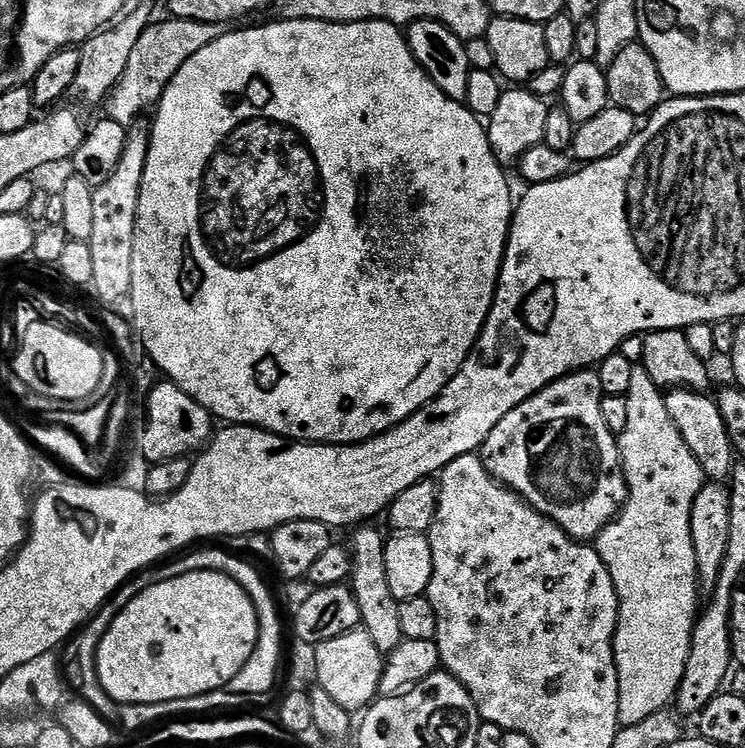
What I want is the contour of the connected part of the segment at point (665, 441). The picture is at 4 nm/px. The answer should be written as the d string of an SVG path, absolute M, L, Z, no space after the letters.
M643 370L633 371L626 399L628 421L626 430L618 437L618 447L624 481L628 484L628 501L621 508L619 516L600 531L594 547L618 594L616 637L612 639L618 674L618 718L621 725L634 726L650 718L650 714L665 711L675 701L676 689L686 670L692 625L698 615L698 581L694 546L690 542L690 510L692 497L704 487L706 477L664 413L664 396Z

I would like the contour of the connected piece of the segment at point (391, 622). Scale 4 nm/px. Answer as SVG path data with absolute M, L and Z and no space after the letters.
M360 526L353 531L356 533L352 536L352 544L350 543L352 554L350 587L358 604L360 622L364 632L370 634L370 639L373 640L374 646L378 646L381 654L387 654L399 646L401 640L404 639L404 635L402 634L402 626L398 622L398 601L394 598L394 594L390 594L390 582L386 582L386 562L384 561L384 545L386 540L385 537L380 537L378 529L368 527L372 526Z

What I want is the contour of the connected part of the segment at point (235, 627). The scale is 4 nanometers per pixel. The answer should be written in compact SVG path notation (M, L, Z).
M184 570L178 578L170 578L142 590L130 606L126 606L114 618L112 627L106 630L106 634L100 640L100 645L95 648L96 656L96 676L100 679L100 688L112 700L117 700L120 706L151 706L154 704L165 704L175 700L195 701L195 696L204 696L207 692L216 692L227 689L228 684L246 666L246 658L254 654L254 646L258 642L260 633L260 620L256 616L256 611L250 599L244 592L244 587L236 581L233 575L224 570Z

